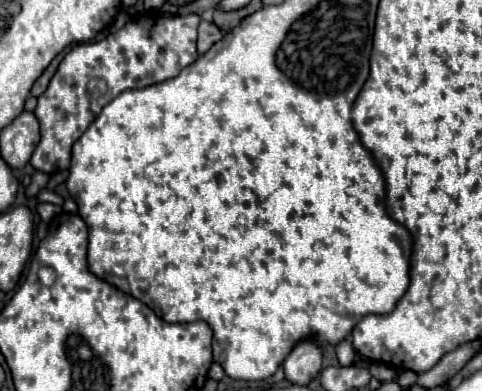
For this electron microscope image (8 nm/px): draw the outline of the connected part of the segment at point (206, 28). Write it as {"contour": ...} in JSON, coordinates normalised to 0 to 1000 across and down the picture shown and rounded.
{"contour":[[[415,54],[411,69],[411,136],[427,136],[448,105],[461,100],[461,79],[440,54]]]}

